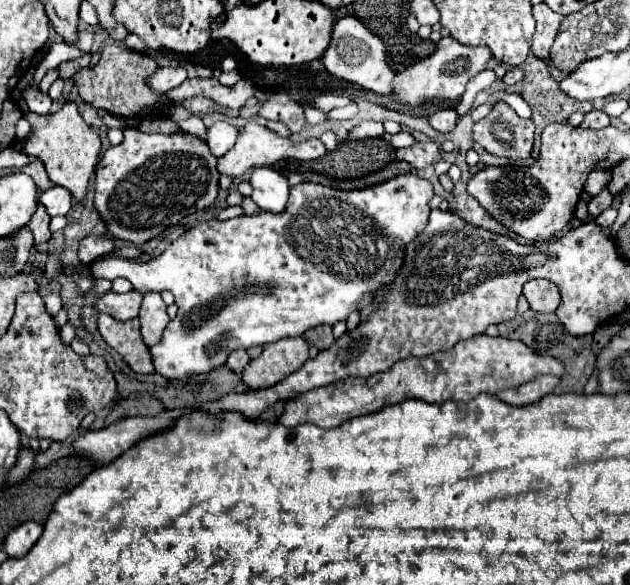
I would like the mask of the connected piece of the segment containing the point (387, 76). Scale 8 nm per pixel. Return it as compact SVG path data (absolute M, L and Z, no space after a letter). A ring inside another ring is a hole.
M345 16L337 20L331 36L331 44L323 54L323 64L325 68L347 82L359 84L365 90L377 92L377 94L389 94L391 92L391 82L395 73L386 63L386 47L383 41L377 36L373 36L361 22L353 16ZM333 50L339 50L333 54Z

